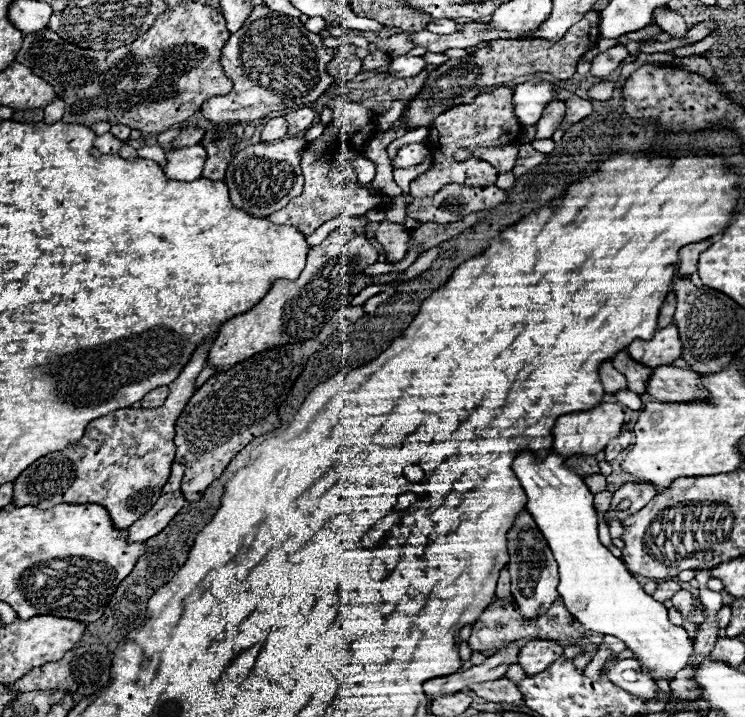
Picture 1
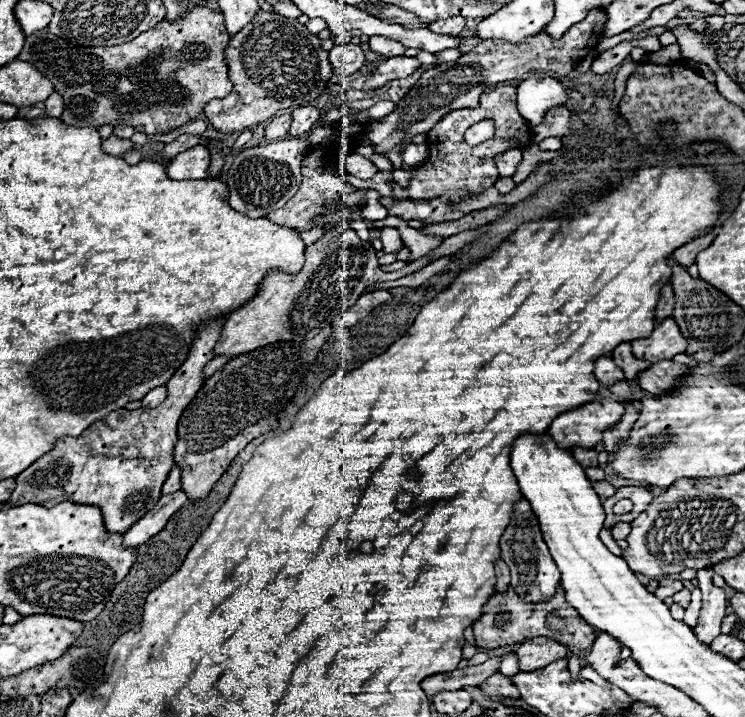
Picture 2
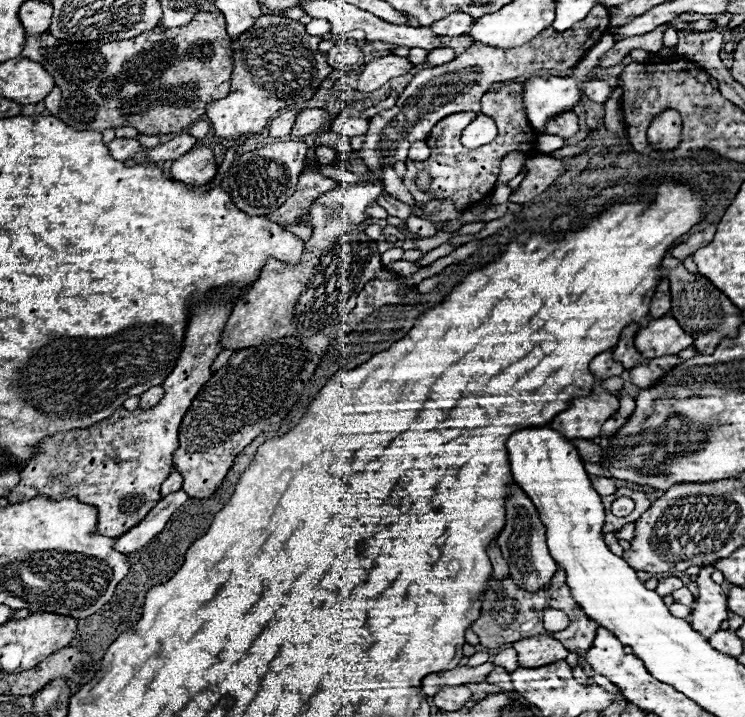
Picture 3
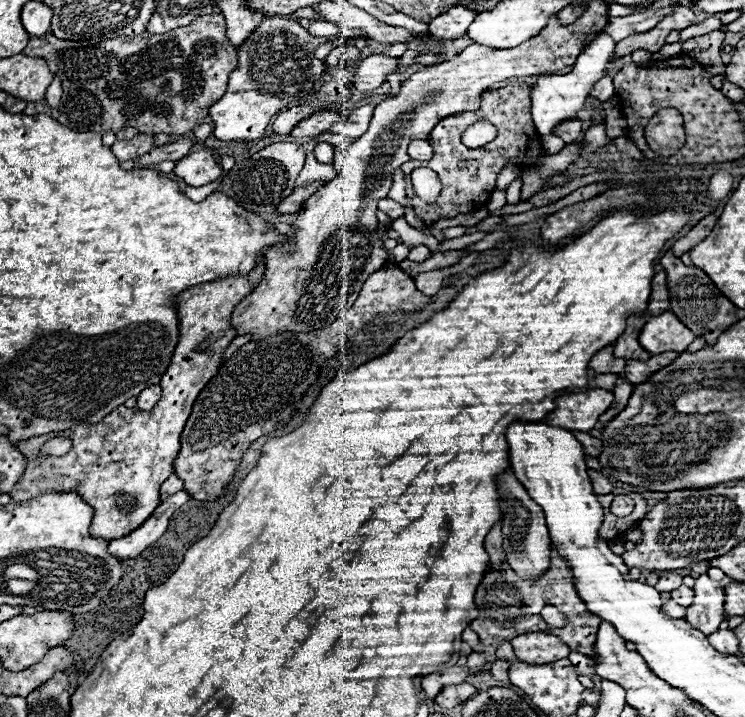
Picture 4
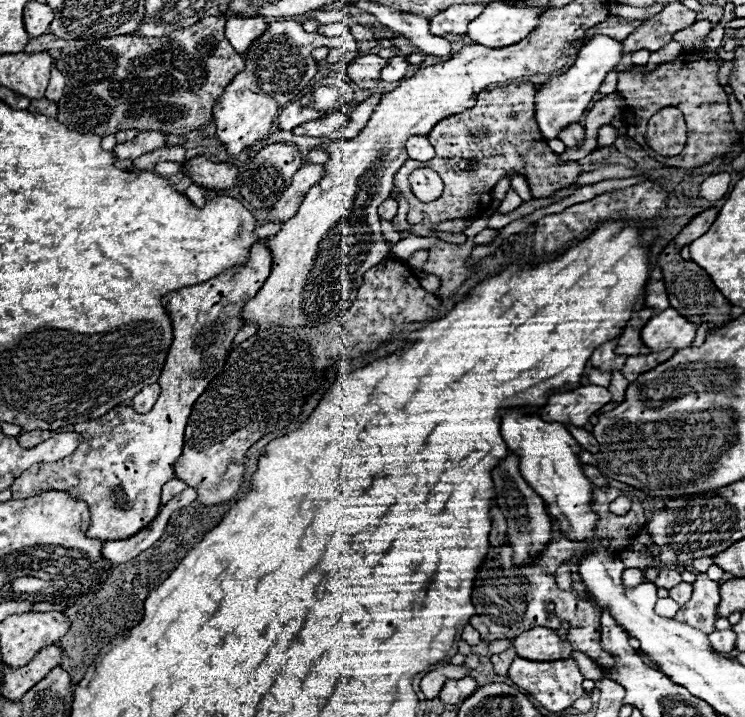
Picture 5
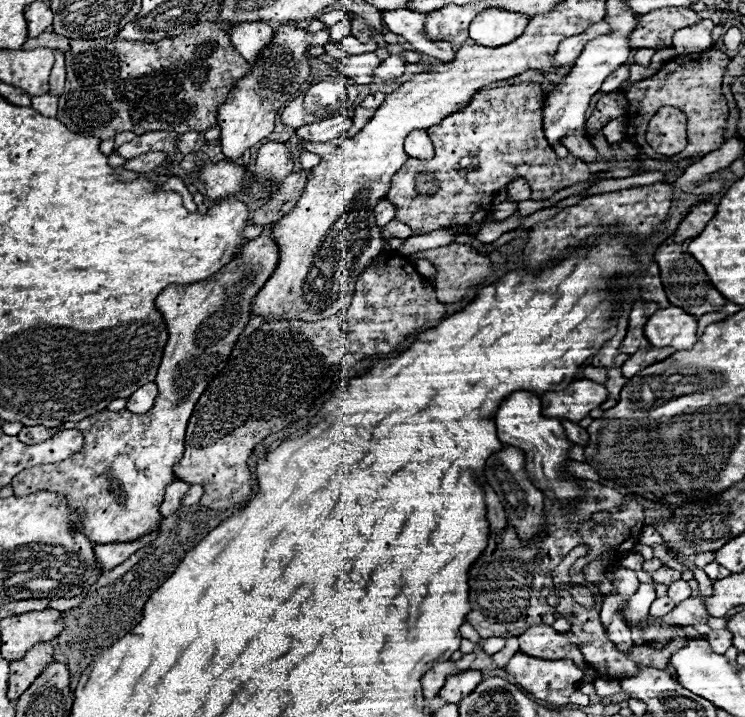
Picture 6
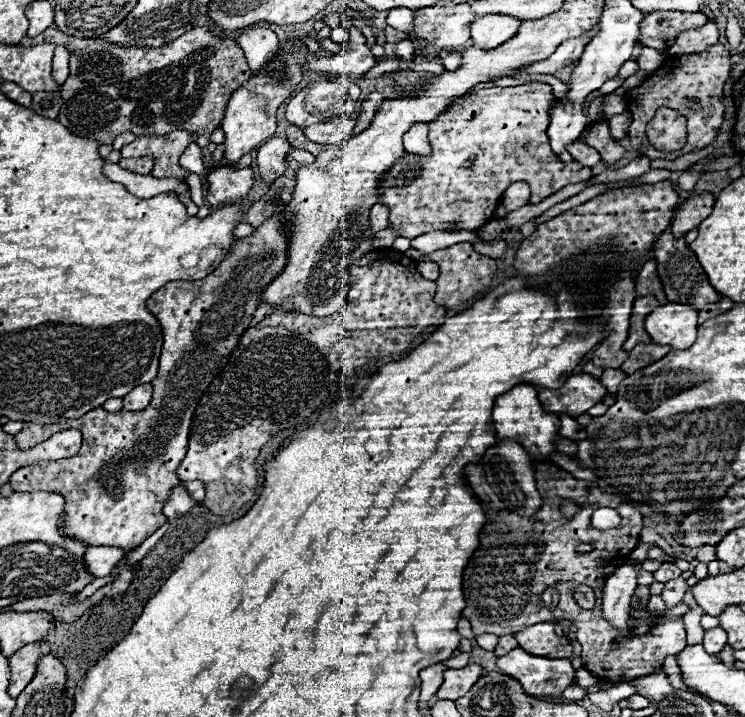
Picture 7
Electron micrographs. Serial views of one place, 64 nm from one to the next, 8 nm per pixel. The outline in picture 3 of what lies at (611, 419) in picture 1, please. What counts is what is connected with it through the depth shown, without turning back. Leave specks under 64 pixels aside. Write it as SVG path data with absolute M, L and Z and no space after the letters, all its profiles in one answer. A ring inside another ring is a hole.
M590 394L588 398L576 398L574 402L570 402L568 410L564 410L562 414L558 414L556 418L552 418L552 422L548 424L548 428L560 432L564 438L568 440L594 440L596 436L600 436L600 428L602 424L614 416L614 412L618 410L618 398L612 394Z

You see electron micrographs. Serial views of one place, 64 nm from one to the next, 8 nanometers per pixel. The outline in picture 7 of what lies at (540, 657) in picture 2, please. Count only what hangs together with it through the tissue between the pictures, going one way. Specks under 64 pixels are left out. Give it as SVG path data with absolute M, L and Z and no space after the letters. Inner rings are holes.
M540 622L516 634L522 650L540 654L544 658L572 658L574 646L566 636L556 634L556 622Z

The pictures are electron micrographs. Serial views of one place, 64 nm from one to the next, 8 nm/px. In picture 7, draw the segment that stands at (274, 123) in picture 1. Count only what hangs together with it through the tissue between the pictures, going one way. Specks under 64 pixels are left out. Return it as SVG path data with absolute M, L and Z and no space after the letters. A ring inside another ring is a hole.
M308 88L300 90L300 92L288 102L288 106L286 106L286 120L288 120L290 124L298 126L298 128L304 128L304 126L310 126L310 124L318 124L318 122L320 122L314 114L310 114L310 112L304 110L304 96L306 96L306 94L308 94Z

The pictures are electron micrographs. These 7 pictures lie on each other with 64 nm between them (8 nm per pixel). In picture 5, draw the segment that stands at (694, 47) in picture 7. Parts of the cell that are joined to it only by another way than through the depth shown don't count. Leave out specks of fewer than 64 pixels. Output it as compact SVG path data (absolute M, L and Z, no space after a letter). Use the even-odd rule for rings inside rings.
M708 20L697 21L692 26L676 32L672 38L674 41L682 42L683 50L688 50L688 47L701 46L704 42L704 36L708 36L712 24Z

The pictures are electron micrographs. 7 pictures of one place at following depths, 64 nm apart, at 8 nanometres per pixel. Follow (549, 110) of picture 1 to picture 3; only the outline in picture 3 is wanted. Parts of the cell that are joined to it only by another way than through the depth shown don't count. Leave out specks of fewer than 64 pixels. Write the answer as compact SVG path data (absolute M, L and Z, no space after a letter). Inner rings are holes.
M562 112L556 118L550 118L542 134L552 134L560 138L570 138L578 132L578 118L574 112Z

